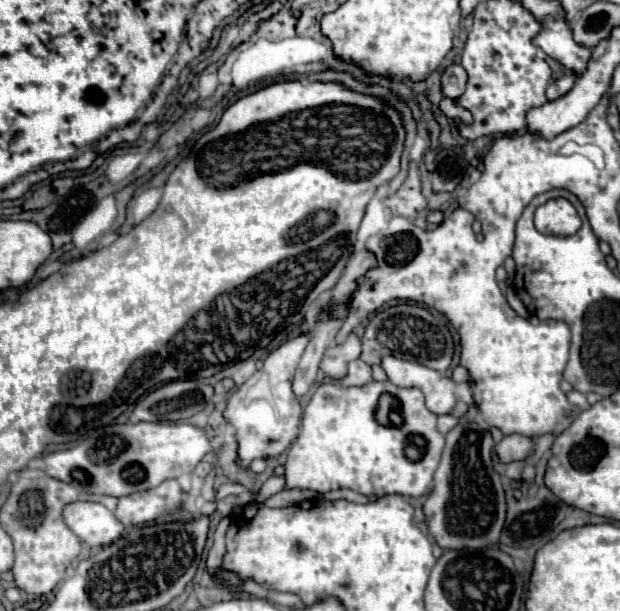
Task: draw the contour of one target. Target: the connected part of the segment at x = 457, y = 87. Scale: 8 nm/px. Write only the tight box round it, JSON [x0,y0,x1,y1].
[441,63,467,99]

